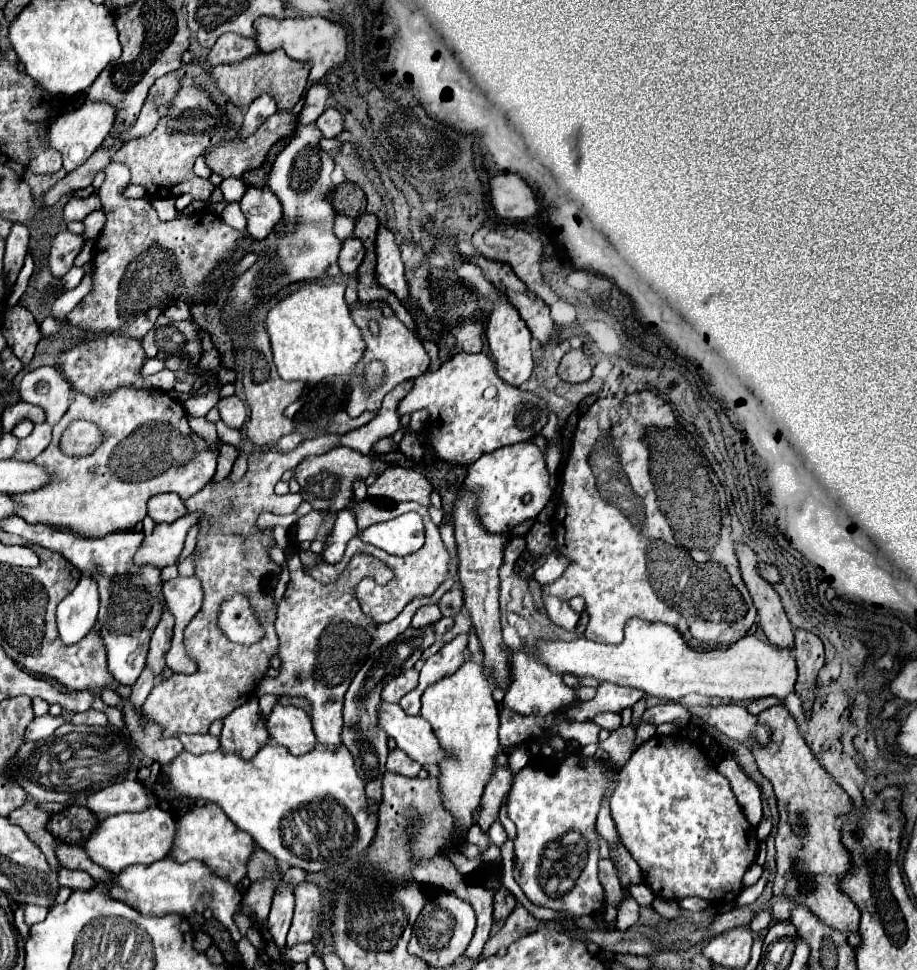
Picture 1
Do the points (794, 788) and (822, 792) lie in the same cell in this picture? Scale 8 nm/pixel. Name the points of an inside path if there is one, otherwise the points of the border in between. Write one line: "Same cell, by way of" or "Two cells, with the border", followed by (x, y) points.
Same cell, by way of (808, 794)

